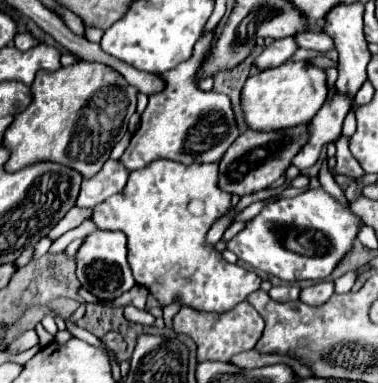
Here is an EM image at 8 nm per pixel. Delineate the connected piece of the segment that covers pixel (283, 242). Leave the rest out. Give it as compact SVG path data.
M323 188L305 190L295 198L281 198L263 206L245 228L227 242L227 250L257 270L273 274L285 282L323 280L337 262L351 250L361 220Z

